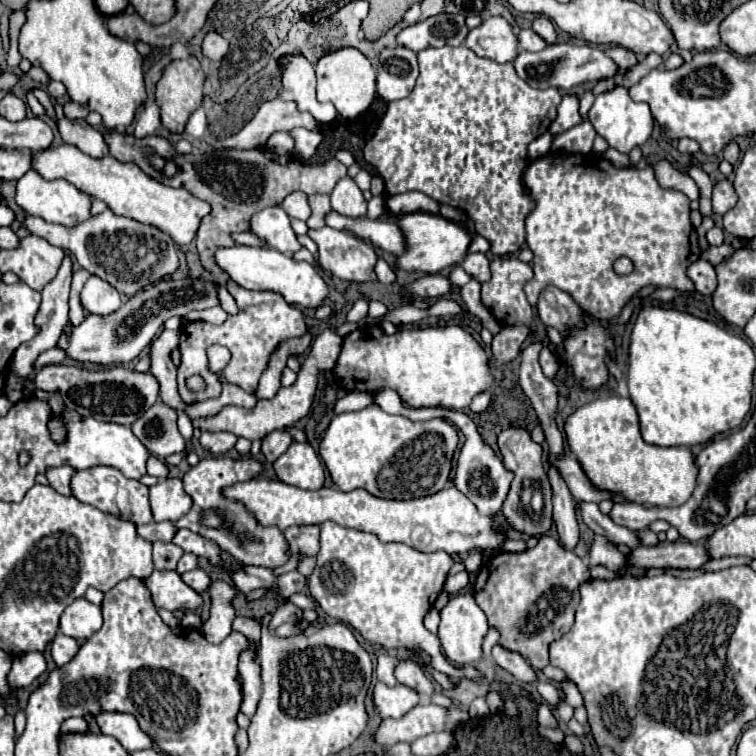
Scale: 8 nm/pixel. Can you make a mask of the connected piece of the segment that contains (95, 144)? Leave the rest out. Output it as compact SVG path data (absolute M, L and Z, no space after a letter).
M58 119L58 131L64 139L64 143L78 147L82 153L90 157L106 157L108 155L108 145L104 141L104 135L90 127L84 119L80 121L70 121L70 119Z

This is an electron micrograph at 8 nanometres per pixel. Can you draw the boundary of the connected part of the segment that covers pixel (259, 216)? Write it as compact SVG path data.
M278 205L262 209L260 213L256 213L252 217L250 225L252 225L252 233L266 239L268 245L278 249L280 253L292 255L298 249L302 249L302 245L296 239L296 233L294 233L292 225L290 225L290 217Z

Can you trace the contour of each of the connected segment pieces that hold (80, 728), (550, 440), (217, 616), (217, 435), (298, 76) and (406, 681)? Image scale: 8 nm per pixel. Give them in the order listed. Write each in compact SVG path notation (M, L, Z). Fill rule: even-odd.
M72 717L72 719L66 719L64 723L62 723L62 727L60 727L60 733L88 733L90 731L90 727L88 727L88 723L84 721L84 719L80 719L80 717Z
M538 341L530 343L522 351L520 363L520 387L530 397L532 407L538 415L538 423L544 429L548 453L552 457L564 457L564 435L556 425L556 407L558 407L558 389L556 385L544 377L538 355L542 345Z
M216 581L212 585L210 597L212 597L212 613L210 619L202 625L202 633L212 643L218 643L232 631L232 621L234 621L232 599L236 597L236 589L224 581Z
M204 431L202 437L200 437L200 443L204 449L208 449L210 453L214 455L220 455L220 453L226 453L230 451L234 445L236 445L236 435L230 433L230 431Z
M288 55L282 61L286 61L286 69L282 75L282 91L280 97L294 101L298 105L298 109L306 109L314 115L314 119L318 119L320 123L328 123L336 119L336 109L330 103L320 103L316 99L316 75L314 75L314 67L312 63L308 63L302 55Z
M402 661L402 665L398 665L398 669L396 669L396 677L398 677L398 681L402 685L414 689L420 695L426 695L432 703L436 703L436 705L452 705L452 701L446 695L436 691L434 683L424 675L424 671L414 661Z

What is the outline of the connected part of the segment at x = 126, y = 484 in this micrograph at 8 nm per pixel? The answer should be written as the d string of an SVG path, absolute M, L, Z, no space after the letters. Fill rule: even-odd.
M90 467L90 469L78 471L74 475L72 489L74 489L74 497L78 501L94 505L94 507L98 507L106 513L118 513L118 517L126 517L128 521L134 521L136 525L152 521L152 511L150 511L150 501L148 501L148 487L142 485L140 481L126 479L114 467Z

